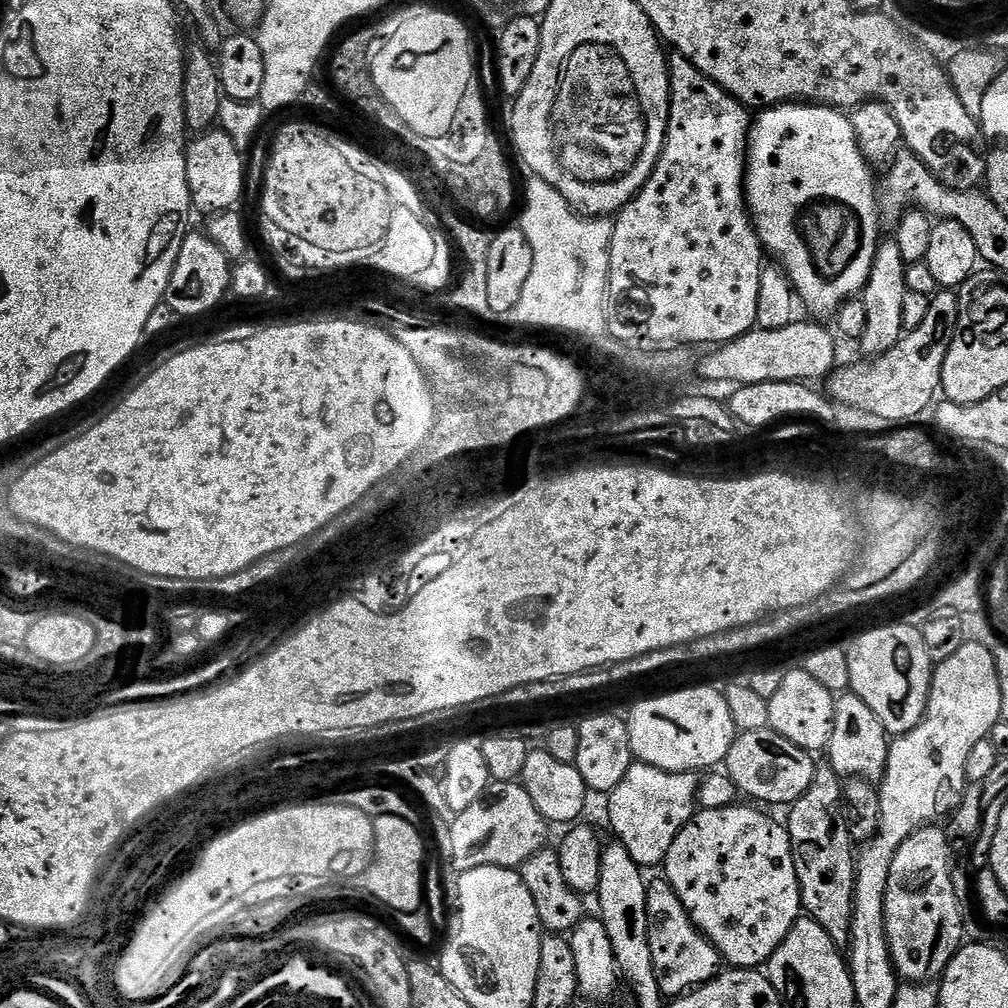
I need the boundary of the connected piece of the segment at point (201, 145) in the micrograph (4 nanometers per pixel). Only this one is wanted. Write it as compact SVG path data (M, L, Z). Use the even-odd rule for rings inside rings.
M204 130L188 145L186 158L187 180L191 183L193 207L198 211L215 214L235 209L244 192L244 156L234 138L223 130Z

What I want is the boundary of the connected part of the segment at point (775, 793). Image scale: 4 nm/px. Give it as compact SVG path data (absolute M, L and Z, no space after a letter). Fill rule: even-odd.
M769 728L762 731L739 733L735 742L732 743L724 763L727 775L735 782L737 789L743 795L748 794L758 800L756 802L760 804L764 802L766 804L784 804L784 806L791 806L807 792L814 780L817 765L817 761L811 753L794 746L788 739L782 738L780 734Z

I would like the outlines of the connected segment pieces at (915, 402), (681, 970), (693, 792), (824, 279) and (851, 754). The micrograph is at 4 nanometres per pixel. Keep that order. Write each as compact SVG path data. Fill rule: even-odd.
M940 290L931 297L932 305L926 314L926 322L913 332L905 332L900 341L888 352L869 359L869 364L852 364L849 368L837 367L831 373L832 380L831 395L841 404L850 407L858 407L868 410L874 414L881 415L890 422L912 422L915 416L920 416L931 409L938 393L941 391L940 379L942 378L942 366L946 362L948 348L956 337L956 327L960 321L960 302L957 293L952 290Z
M649 879L647 885L646 906L654 974L665 998L675 998L691 992L693 988L702 984L708 984L715 976L719 976L722 971L722 957L720 951L701 934L668 880Z
M633 762L622 782L607 793L608 820L616 831L615 839L626 846L630 858L641 869L663 865L674 838L698 811L700 781L701 777L694 772L671 772Z
M789 102L763 109L752 121L752 131L748 133L748 154L744 174L744 191L752 223L756 225L756 232L760 236L761 245L771 255L773 252L780 259L779 267L791 278L801 305L807 311L809 308L816 316L835 317L836 313L840 311L840 307L847 300L859 297L867 286L871 268L874 266L875 254L882 241L880 204L876 201L876 180L872 175L874 175L874 169L868 163L868 159L860 152L860 147L856 141L856 130L847 111L839 108L829 108L827 104Z
M855 694L836 696L836 718L834 734L826 749L826 760L841 778L859 778L879 782L888 769L890 734L882 726L878 714L862 702ZM828 756L828 757L827 757Z

